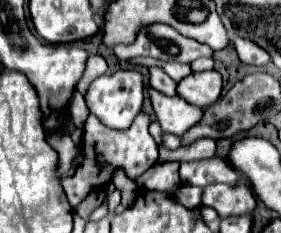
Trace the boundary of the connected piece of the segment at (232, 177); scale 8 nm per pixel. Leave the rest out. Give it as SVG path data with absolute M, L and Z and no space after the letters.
M220 156L202 160L202 162L182 162L180 178L184 184L192 184L200 188L216 184L216 182L236 186L238 182L238 174Z

